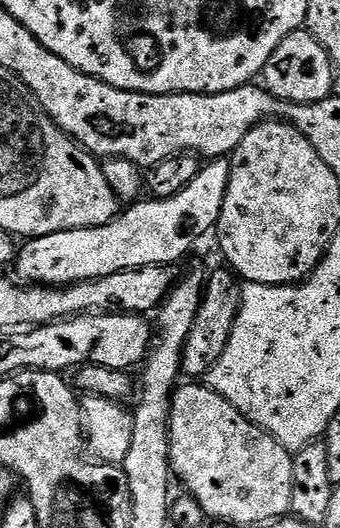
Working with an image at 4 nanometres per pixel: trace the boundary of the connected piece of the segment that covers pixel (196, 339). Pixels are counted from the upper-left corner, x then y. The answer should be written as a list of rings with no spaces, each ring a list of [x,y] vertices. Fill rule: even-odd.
[[[230,268],[215,269],[205,281],[203,302],[199,305],[197,319],[193,319],[193,327],[189,327],[189,339],[185,339],[183,348],[183,373],[191,379],[206,378],[207,373],[215,366],[217,359],[225,352],[225,343],[229,343],[229,335],[233,335],[233,323],[237,323],[237,315],[241,307],[241,281]]]

